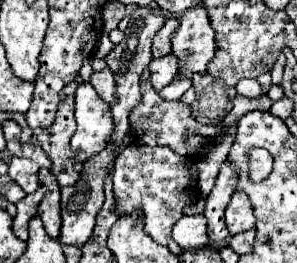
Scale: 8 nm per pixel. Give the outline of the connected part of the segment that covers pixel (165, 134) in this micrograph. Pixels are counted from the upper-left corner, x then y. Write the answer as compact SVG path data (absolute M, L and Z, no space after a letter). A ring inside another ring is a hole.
M148 68L141 74L140 92L142 92L142 98L130 112L130 128L132 128L134 140L142 142L142 144L148 144L148 146L168 146L168 148L172 148L174 152L178 152L182 156L202 156L202 154L210 152L216 144L220 144L220 140L224 138L226 130L242 114L252 112L252 110L270 110L270 106L272 106L272 100L268 96L258 96L258 98L236 96L232 112L226 116L226 120L220 126L202 126L200 122L196 122L192 118L190 106L186 106L180 100L168 102L168 100L160 98L160 94L150 84L150 71Z

